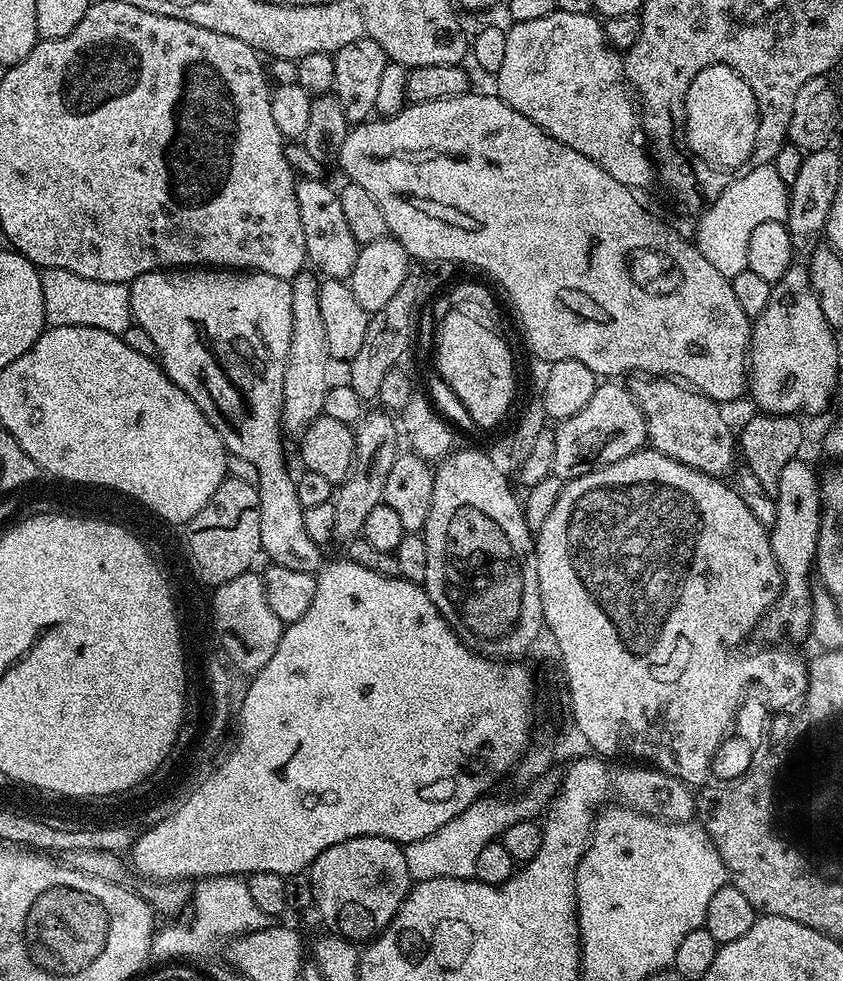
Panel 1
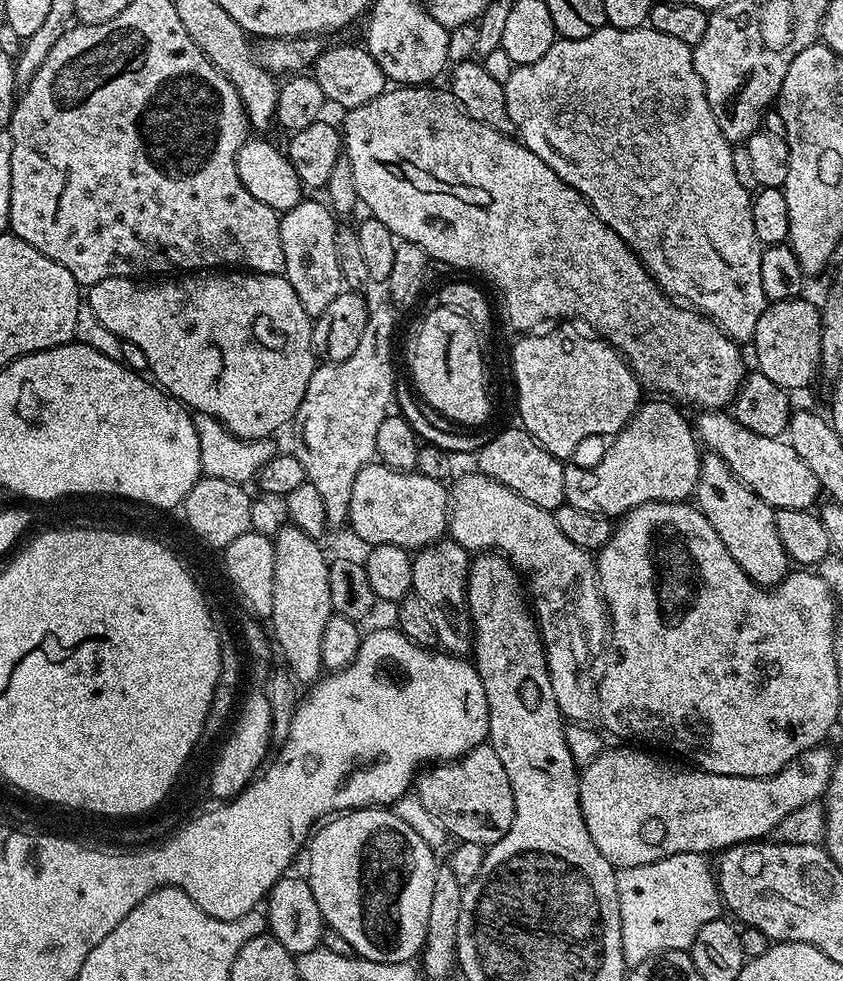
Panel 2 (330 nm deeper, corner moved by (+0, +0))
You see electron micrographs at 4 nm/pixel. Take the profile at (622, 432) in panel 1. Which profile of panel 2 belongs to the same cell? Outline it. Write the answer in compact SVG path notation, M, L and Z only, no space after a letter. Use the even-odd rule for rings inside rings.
M652 398L649 402L641 403L637 408L636 413L632 415L627 426L617 432L615 436L611 437L608 449L600 456L600 461L597 462L593 468L572 468L572 466L565 467L564 477L566 478L566 486L564 487L564 499L570 506L574 506L578 510L586 510L590 514L598 514L599 516L607 516L609 518L619 518L628 512L631 508L637 508L643 504L650 502L684 502L689 499L696 491L696 483L698 482L698 474L700 473L700 462L702 459L702 448L698 443L698 437L694 431L693 425L690 420L687 420L682 413L681 409L675 403L669 402L664 398Z

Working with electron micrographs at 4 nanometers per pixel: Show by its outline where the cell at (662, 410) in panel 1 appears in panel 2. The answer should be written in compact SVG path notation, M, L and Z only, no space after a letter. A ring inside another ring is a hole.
M708 454L701 459L694 504L708 519L710 526L714 526L714 534L722 538L722 546L730 550L730 558L742 566L757 586L773 588L788 575L790 561L784 553L782 538L778 538L778 526L774 526L776 509L751 492L720 456Z

